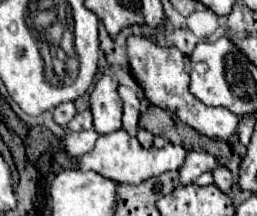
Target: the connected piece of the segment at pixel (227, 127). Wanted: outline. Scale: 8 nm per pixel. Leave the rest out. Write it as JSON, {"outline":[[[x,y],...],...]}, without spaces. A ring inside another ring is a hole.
{"outline":[[[129,36],[127,38],[127,52],[129,52],[129,64],[131,70],[139,82],[139,86],[145,92],[145,98],[165,110],[171,110],[173,114],[179,116],[185,124],[195,128],[199,134],[205,134],[209,138],[219,138],[227,140],[237,134],[241,116],[233,114],[227,108],[211,108],[199,102],[191,92],[189,92],[189,68],[187,68],[187,58],[179,54],[175,48],[167,46],[157,46],[155,42],[141,38],[141,36]]]}

